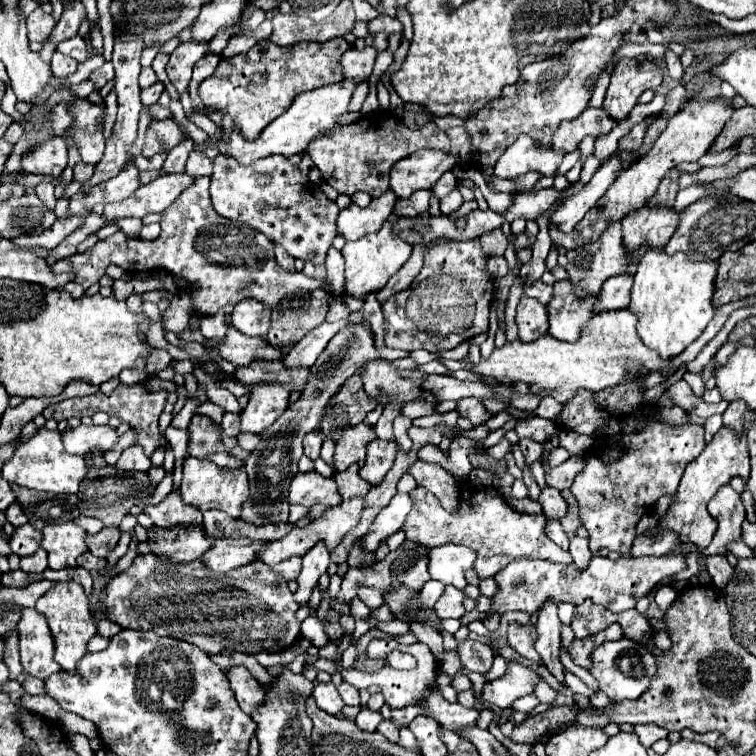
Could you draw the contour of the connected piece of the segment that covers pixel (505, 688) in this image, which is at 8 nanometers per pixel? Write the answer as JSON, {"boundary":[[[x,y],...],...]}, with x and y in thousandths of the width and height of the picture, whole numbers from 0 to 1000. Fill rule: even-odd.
{"boundary":[[[676,876],[668,894],[649,899],[639,907],[639,926],[660,937],[676,937],[676,931],[684,923],[702,918],[710,902],[713,902],[710,889]]]}

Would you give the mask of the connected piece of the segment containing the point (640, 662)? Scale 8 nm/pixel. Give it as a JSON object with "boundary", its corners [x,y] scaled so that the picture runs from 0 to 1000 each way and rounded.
{"boundary":[[[821,844],[813,849],[798,849],[782,862],[782,884],[779,889],[792,905],[792,913],[800,915],[811,929],[821,926],[840,926],[848,921],[848,915],[858,907],[861,894],[866,892],[866,868],[851,857],[848,852]]]}

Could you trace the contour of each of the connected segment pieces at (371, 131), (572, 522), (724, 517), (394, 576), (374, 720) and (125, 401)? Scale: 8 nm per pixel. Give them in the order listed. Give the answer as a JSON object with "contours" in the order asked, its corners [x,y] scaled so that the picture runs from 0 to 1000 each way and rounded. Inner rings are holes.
{"contours":[[[[478,156],[467,164],[446,167],[438,175],[419,180],[417,185],[411,185],[406,201],[411,204],[414,217],[425,225],[427,238],[438,243],[448,257],[464,259],[475,251],[483,251],[493,262],[499,262],[512,254],[515,225],[520,222],[520,217],[536,206],[544,206],[554,196],[583,196],[586,201],[594,201],[594,183],[573,161],[557,169],[538,169],[525,159],[507,164],[507,159]]],[[[753,668],[750,683],[742,689],[745,701],[751,708],[753,713],[762,709],[762,702],[770,696],[766,687],[766,677],[763,677],[763,668]]],[[[956,643],[938,664],[938,677],[951,690],[951,698],[933,733],[959,733],[959,722],[980,712],[980,693],[985,688],[980,656],[967,643]]],[[[533,717],[522,730],[515,730],[512,738],[501,746],[496,746],[493,751],[488,754],[475,754],[475,751],[462,751],[462,757],[456,759],[454,765],[454,772],[451,772],[451,783],[448,783],[448,794],[451,796],[464,796],[467,791],[472,791],[472,778],[475,775],[485,775],[485,778],[499,778],[504,786],[512,786],[517,780],[525,780],[525,778],[546,778],[546,780],[554,780],[560,778],[560,772],[567,767],[567,757],[565,757],[565,730],[567,725],[554,725],[549,720],[538,720]]],[[[480,937],[480,939],[475,942],[475,947],[470,950],[470,958],[472,958],[475,963],[480,963],[483,968],[496,968],[496,963],[501,960],[504,952],[507,952],[507,947],[504,947],[501,942],[493,942],[493,939],[488,939],[488,937]]],[[[157,508],[147,521],[123,521],[123,524],[112,524],[112,526],[91,526],[91,529],[83,529],[78,534],[70,534],[65,537],[57,550],[65,556],[91,556],[94,550],[123,550],[126,545],[142,545],[144,550],[155,550],[160,558],[168,558],[173,563],[173,569],[181,574],[179,579],[179,587],[189,593],[189,598],[194,603],[200,603],[210,590],[216,593],[226,593],[221,582],[213,582],[213,574],[210,574],[210,550],[218,540],[218,532],[221,532],[221,519],[210,516],[210,519],[197,519],[192,516],[189,508],[173,508],[173,511],[165,511],[165,508]]]]}

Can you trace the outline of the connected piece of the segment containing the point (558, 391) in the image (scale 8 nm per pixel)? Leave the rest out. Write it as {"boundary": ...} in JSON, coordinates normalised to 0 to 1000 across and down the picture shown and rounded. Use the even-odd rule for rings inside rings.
{"boundary":[[[835,410],[795,413],[776,426],[763,452],[739,452],[726,442],[700,455],[689,450],[668,452],[668,458],[655,460],[647,474],[636,474],[634,484],[626,484],[623,489],[636,497],[657,500],[668,511],[679,511],[689,503],[700,508],[705,521],[726,519],[734,529],[750,532],[766,513],[790,519],[829,503],[829,487],[832,497],[840,500],[848,484],[861,489],[885,484],[885,476],[872,476],[872,471],[848,452],[840,429],[843,421]]]}

